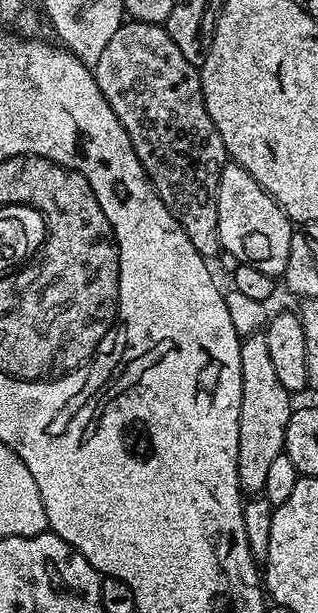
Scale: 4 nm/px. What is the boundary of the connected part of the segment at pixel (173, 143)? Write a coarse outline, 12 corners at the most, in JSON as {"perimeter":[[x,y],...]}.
{"perimeter":[[130,19],[92,68],[164,207],[213,259],[224,139],[199,66]]}

